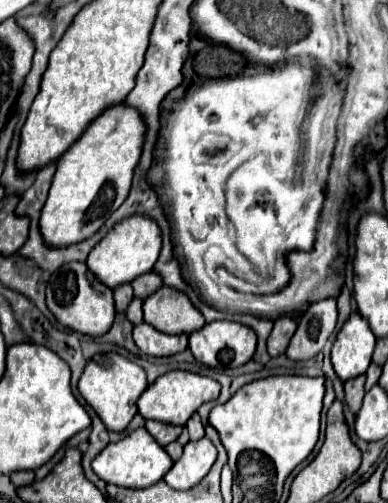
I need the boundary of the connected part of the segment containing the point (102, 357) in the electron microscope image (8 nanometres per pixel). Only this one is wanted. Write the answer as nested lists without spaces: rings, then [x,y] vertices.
[[[110,352],[110,354],[98,354],[86,364],[78,390],[82,398],[92,406],[92,410],[100,416],[100,420],[108,430],[122,432],[138,412],[136,400],[146,390],[146,386],[148,386],[146,372],[138,364],[130,362],[120,354]]]

